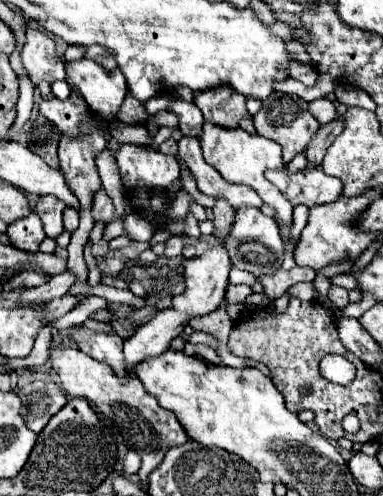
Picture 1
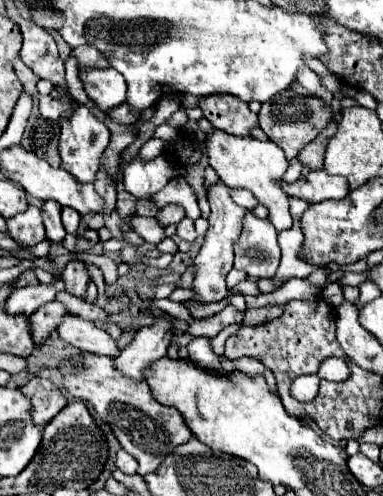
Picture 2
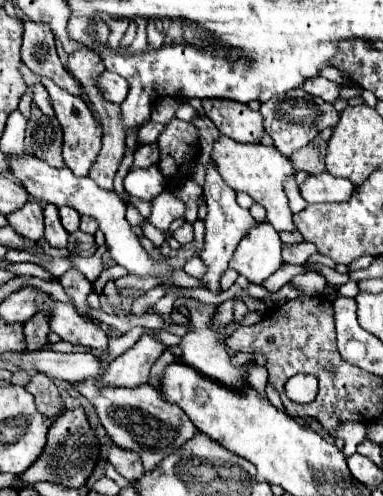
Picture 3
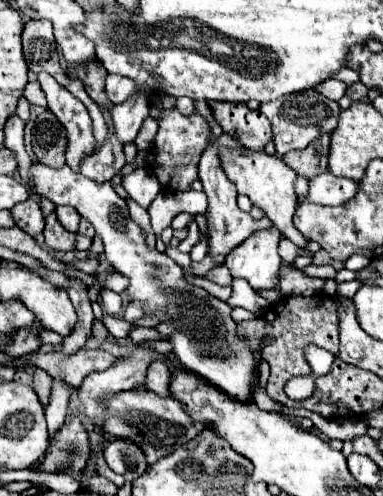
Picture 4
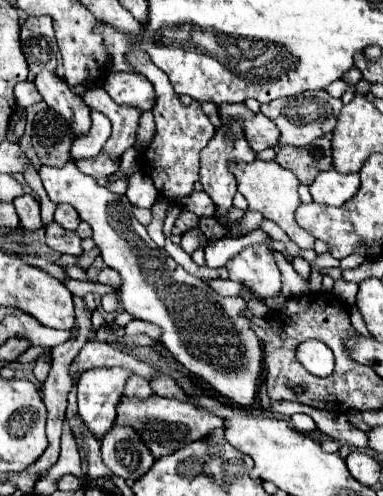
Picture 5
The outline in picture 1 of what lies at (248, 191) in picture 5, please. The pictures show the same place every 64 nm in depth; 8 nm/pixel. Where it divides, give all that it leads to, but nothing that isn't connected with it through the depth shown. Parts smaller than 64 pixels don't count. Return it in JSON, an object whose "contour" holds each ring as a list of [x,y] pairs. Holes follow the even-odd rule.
{"contour":[[[204,122],[204,136],[200,138],[200,144],[202,144],[202,150],[204,150],[204,160],[210,166],[214,166],[226,182],[230,182],[230,184],[246,184],[246,186],[254,188],[258,192],[258,196],[264,200],[264,204],[270,204],[276,210],[274,220],[278,222],[280,228],[292,224],[292,204],[264,176],[266,170],[284,168],[280,144],[276,144],[276,142],[272,142],[268,138],[262,138],[262,136],[252,136],[252,134],[244,132],[242,128],[228,130],[228,128],[220,128],[216,124],[210,124],[210,122]]]}

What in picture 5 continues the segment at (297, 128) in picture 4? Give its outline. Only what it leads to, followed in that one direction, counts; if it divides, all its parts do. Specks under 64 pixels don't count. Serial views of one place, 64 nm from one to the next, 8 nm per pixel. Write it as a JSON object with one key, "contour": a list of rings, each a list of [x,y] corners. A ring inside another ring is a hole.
{"contour":[[[316,90],[316,92],[302,92],[300,96],[290,96],[290,98],[280,98],[270,104],[262,104],[262,114],[268,116],[280,130],[280,146],[290,144],[290,146],[306,146],[318,140],[320,136],[326,136],[334,130],[338,112],[342,108],[340,98],[332,98],[326,90]]]}

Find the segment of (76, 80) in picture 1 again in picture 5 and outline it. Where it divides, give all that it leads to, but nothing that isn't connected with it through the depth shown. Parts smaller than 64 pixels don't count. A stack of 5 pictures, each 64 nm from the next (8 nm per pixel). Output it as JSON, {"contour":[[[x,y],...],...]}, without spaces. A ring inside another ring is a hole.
{"contour":[[[112,72],[104,90],[120,106],[132,106],[138,110],[150,110],[154,106],[154,88],[152,84],[136,72]]]}

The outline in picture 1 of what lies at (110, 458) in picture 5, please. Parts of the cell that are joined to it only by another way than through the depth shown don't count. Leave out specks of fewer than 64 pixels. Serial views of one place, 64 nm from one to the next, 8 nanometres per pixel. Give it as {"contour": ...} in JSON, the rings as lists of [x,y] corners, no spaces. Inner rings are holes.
{"contour":[[[128,452],[124,458],[124,472],[126,474],[136,474],[140,468],[140,456],[136,452]]]}

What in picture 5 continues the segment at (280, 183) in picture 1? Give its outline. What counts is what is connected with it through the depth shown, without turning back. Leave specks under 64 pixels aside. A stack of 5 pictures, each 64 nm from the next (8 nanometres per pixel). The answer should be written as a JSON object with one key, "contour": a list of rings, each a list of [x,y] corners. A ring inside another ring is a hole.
{"contour":[[[328,170],[318,174],[318,178],[310,186],[310,194],[314,202],[340,206],[358,192],[358,186],[360,186],[360,176],[356,172],[340,174],[336,170]]]}

